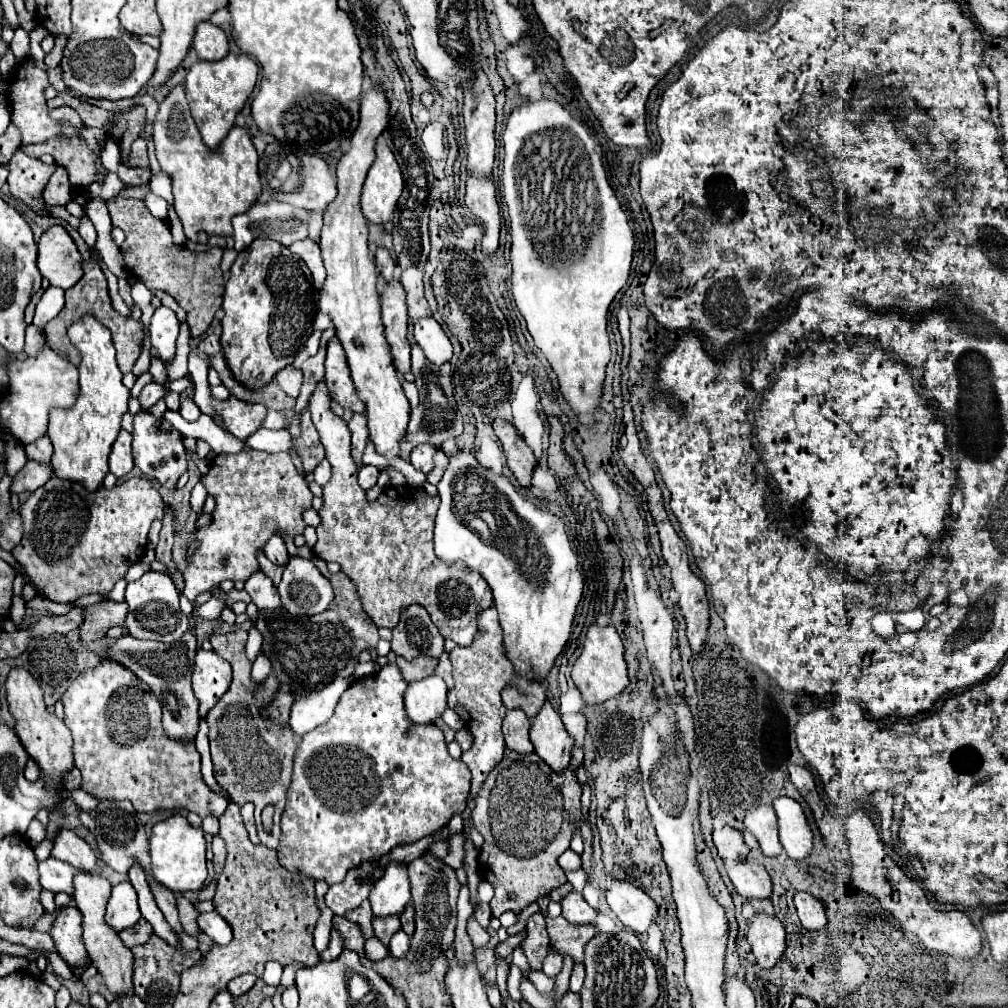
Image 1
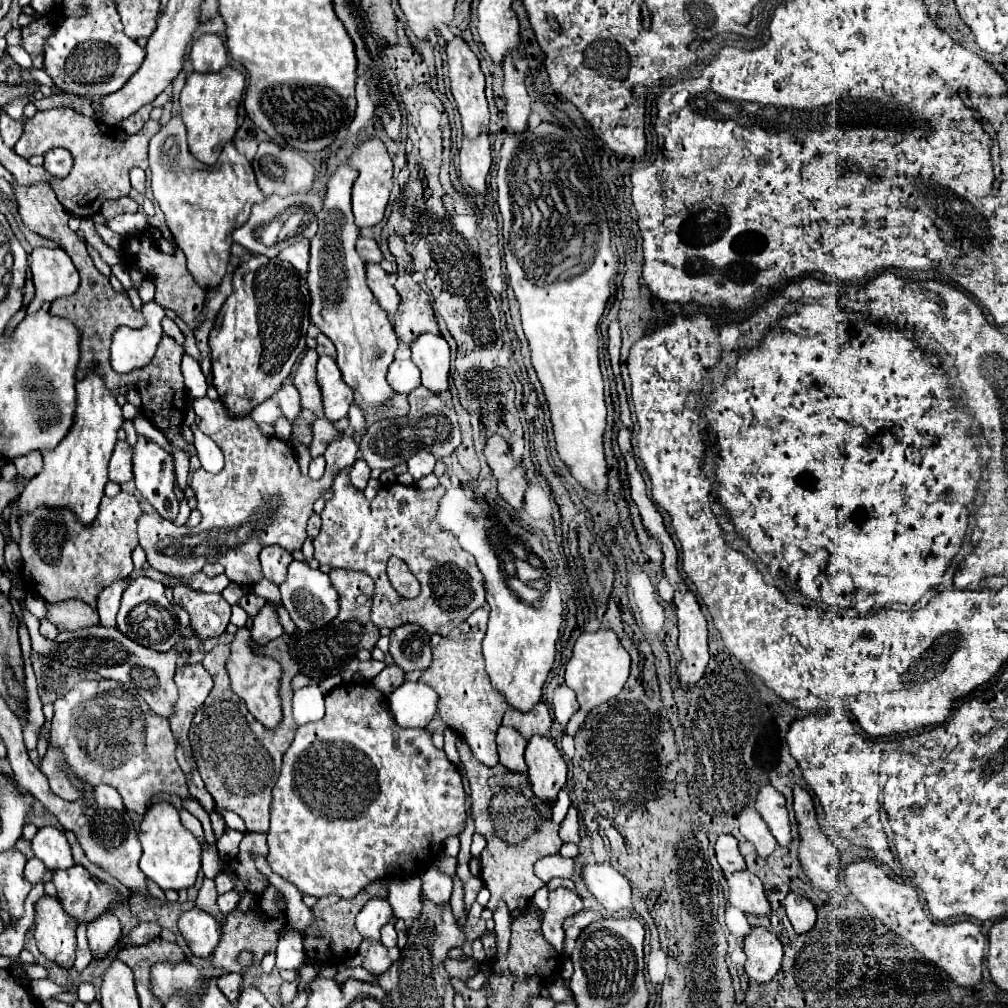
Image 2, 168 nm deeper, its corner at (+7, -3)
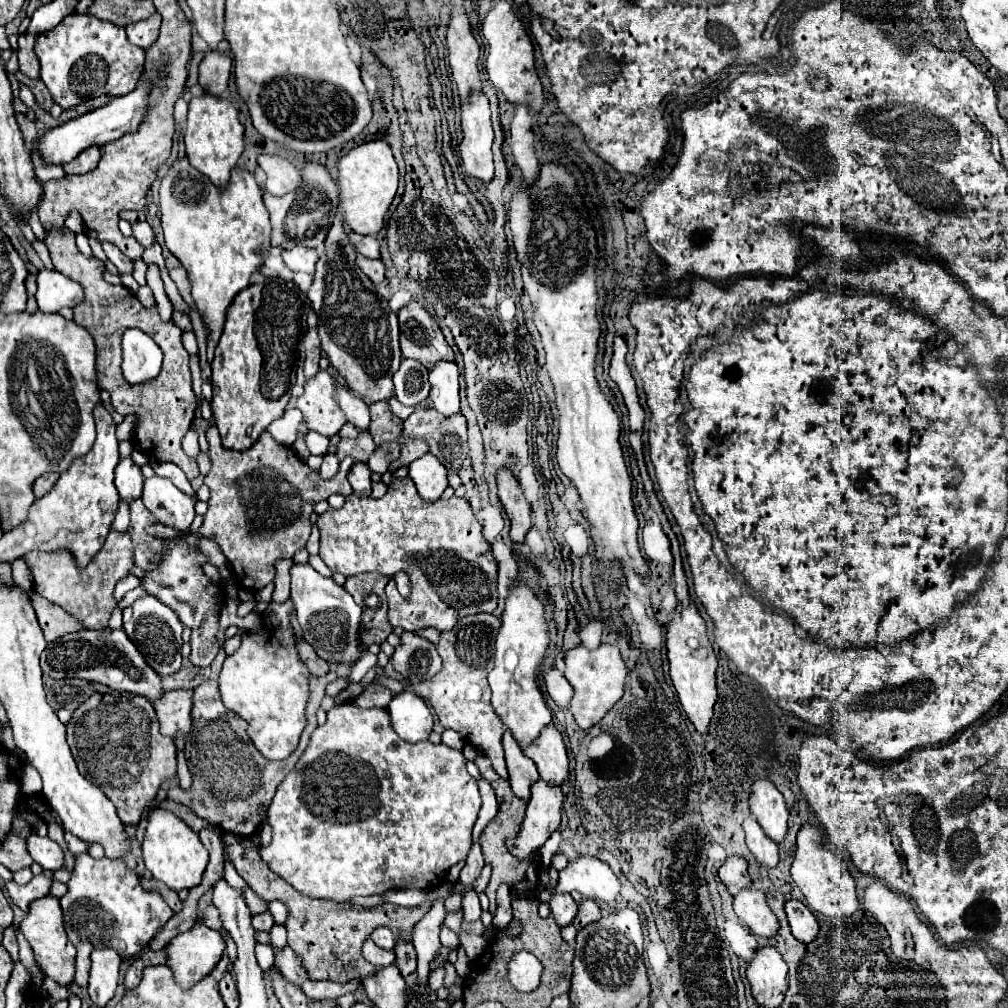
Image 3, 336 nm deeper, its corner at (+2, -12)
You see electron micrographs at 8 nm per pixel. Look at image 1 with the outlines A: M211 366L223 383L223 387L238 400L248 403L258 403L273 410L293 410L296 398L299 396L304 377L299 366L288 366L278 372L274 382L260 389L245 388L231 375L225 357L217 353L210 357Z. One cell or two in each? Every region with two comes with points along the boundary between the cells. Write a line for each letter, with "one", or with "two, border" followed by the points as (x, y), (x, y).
A: two, border (274, 382), (285, 392), (295, 398)

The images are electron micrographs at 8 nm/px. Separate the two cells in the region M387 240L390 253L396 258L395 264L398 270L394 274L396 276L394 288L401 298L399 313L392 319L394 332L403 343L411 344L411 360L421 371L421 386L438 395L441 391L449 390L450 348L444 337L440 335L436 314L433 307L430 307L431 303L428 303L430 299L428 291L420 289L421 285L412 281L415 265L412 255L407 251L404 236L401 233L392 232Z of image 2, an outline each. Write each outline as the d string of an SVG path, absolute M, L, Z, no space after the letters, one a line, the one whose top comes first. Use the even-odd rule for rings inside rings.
M392 232L387 240L390 253L396 258L395 264L398 270L394 274L394 276L396 276L394 288L398 291L401 298L399 313L392 319L396 336L399 337L399 340L403 341L403 343L412 344L414 339L420 334L429 332L440 334L436 314L433 307L430 307L431 303L428 303L428 299L430 299L428 291L426 291L426 289L420 289L421 285L412 281L412 273L414 273L415 265L412 255L407 251L404 236L401 235L401 233Z
M423 333L411 344L411 360L421 371L421 386L439 394L449 390L450 348L440 334Z

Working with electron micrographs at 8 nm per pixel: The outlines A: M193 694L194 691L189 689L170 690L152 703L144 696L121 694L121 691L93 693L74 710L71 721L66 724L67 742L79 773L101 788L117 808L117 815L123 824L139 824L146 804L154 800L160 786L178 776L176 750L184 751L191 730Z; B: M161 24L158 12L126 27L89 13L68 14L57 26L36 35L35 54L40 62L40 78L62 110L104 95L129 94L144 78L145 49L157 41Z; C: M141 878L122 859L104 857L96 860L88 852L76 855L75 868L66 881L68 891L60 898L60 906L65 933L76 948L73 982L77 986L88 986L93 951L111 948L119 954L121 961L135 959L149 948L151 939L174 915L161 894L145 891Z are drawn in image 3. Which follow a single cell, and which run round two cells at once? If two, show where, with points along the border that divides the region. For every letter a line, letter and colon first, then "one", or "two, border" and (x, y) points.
A: two, border (152, 703), (158, 720), (159, 730), (172, 740), (177, 749)
B: two, border (125, 27), (124, 30), (127, 38), (144, 49)
C: one

